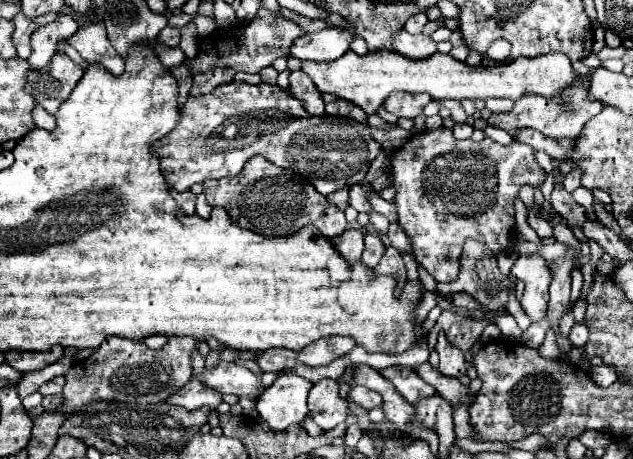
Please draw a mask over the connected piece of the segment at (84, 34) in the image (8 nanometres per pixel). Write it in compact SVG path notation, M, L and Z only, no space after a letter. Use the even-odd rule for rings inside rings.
M89 23L79 27L77 33L69 37L69 45L75 47L87 63L99 63L113 75L121 75L125 69L125 61L109 43L103 23Z

